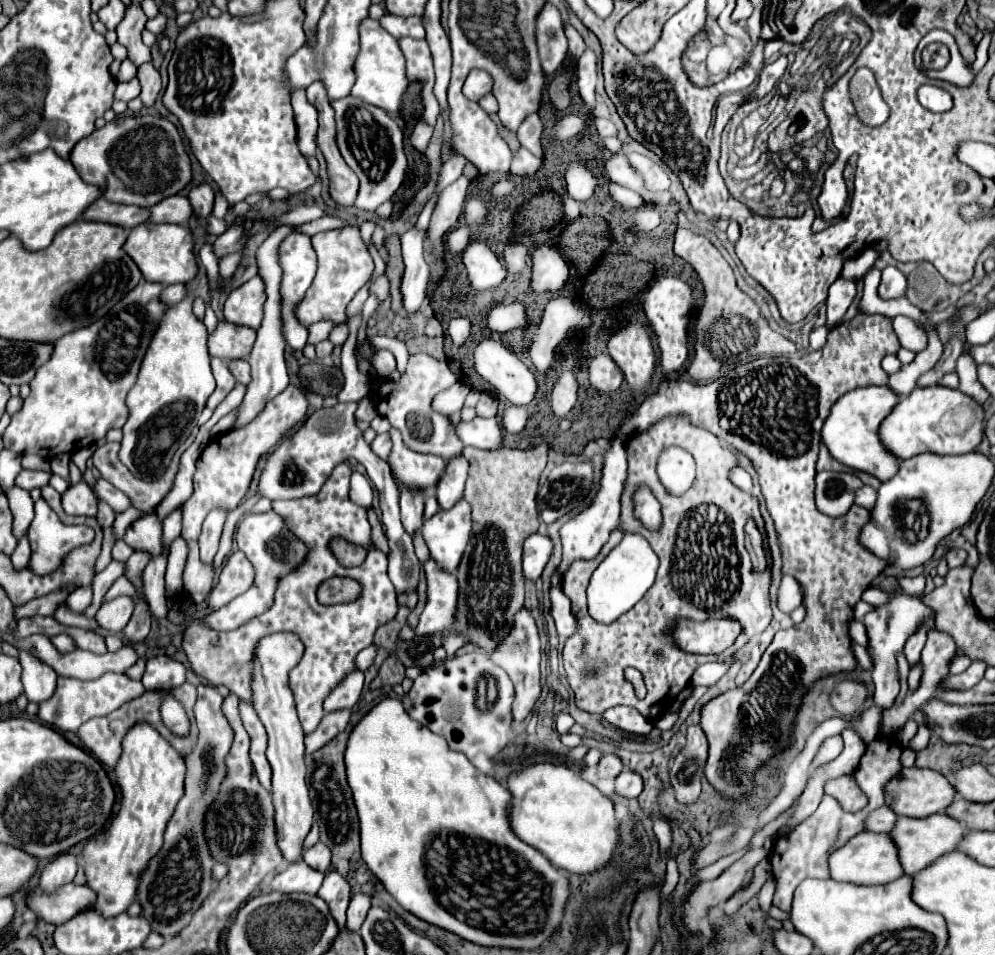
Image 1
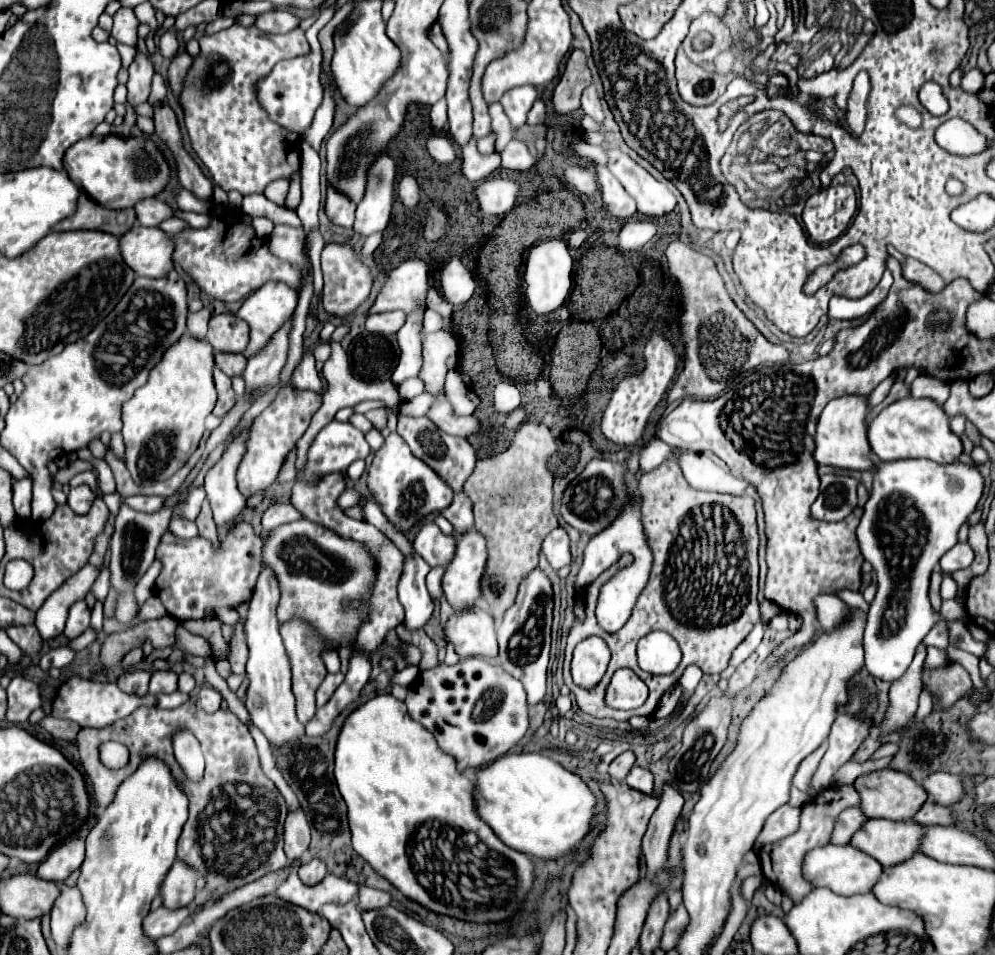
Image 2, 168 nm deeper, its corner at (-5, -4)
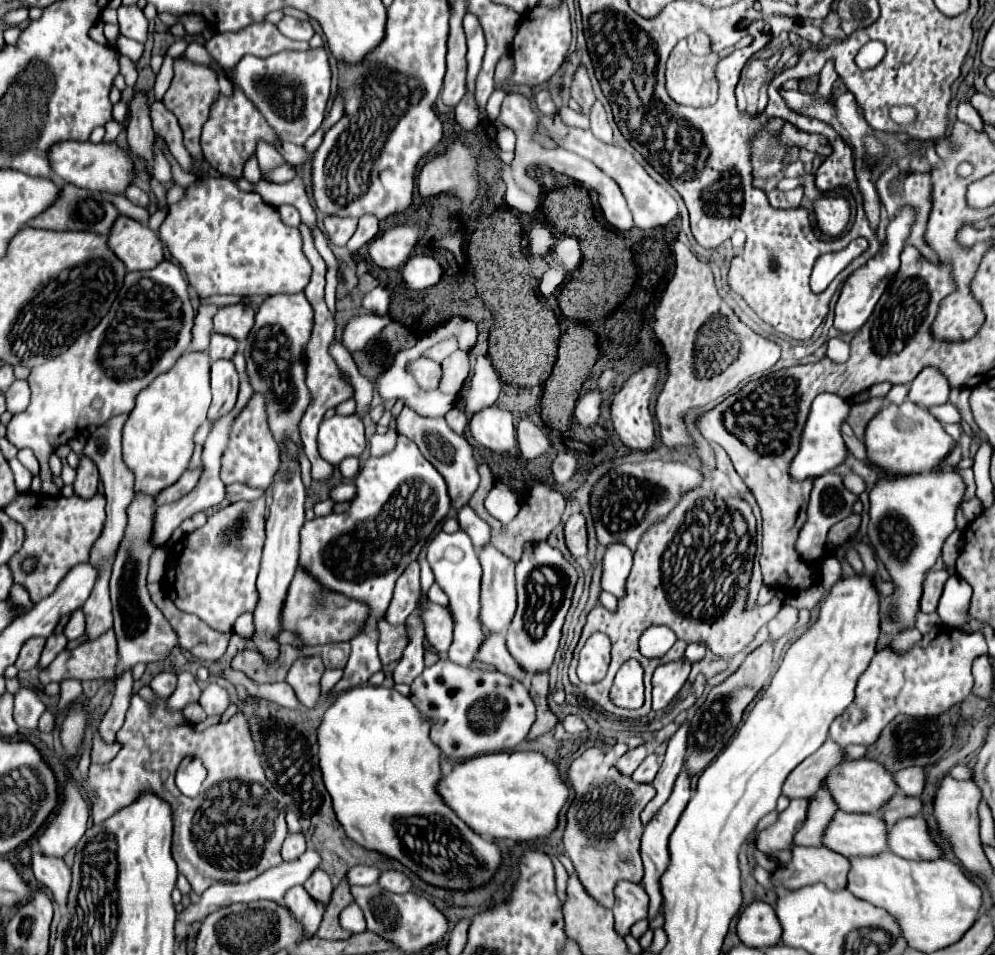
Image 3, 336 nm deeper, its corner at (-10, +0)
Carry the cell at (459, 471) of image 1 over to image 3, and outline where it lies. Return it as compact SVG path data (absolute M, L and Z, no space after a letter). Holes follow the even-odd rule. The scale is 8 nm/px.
M468 504L462 506L462 510L458 510L456 518L460 522L460 530L464 530L472 538L476 550L480 550L484 544L490 542L490 526L484 520L480 520Z

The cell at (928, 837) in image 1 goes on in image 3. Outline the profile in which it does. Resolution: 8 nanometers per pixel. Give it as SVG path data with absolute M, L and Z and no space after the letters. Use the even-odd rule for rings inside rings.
M838 810L824 834L824 846L848 858L874 856L886 850L886 822L874 814L848 814Z

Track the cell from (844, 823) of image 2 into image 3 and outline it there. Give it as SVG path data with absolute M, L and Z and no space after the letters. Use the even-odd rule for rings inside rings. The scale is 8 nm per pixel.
M820 788L818 794L810 798L810 810L804 826L794 836L794 844L798 846L822 846L822 838L826 832L826 826L830 826L830 818L838 812L838 804L834 798L830 798L830 792L826 788Z

